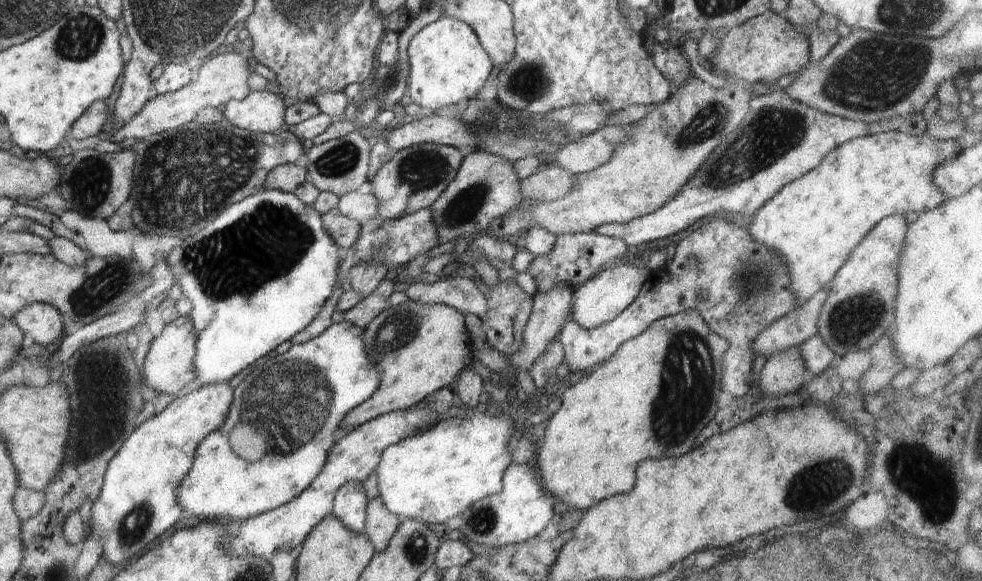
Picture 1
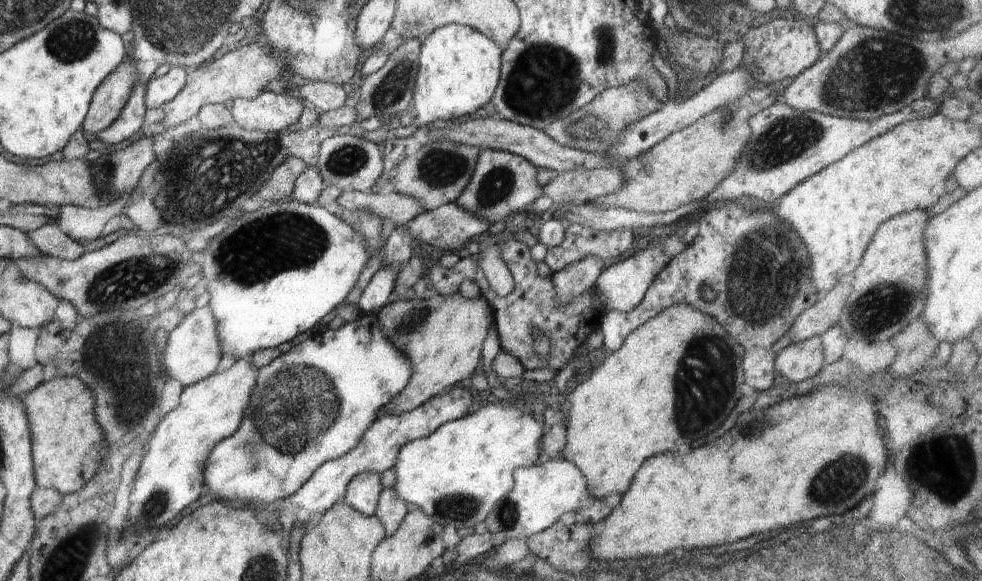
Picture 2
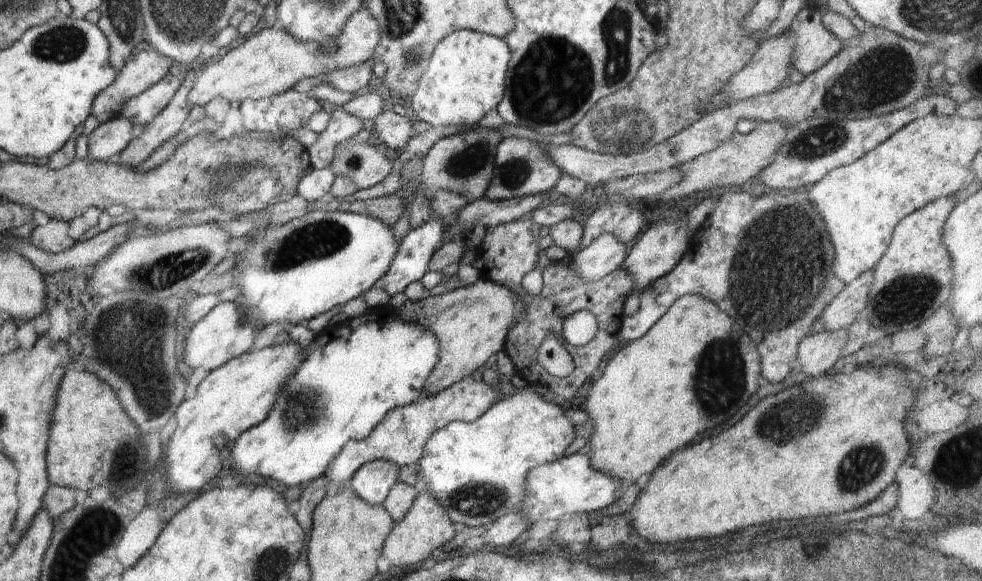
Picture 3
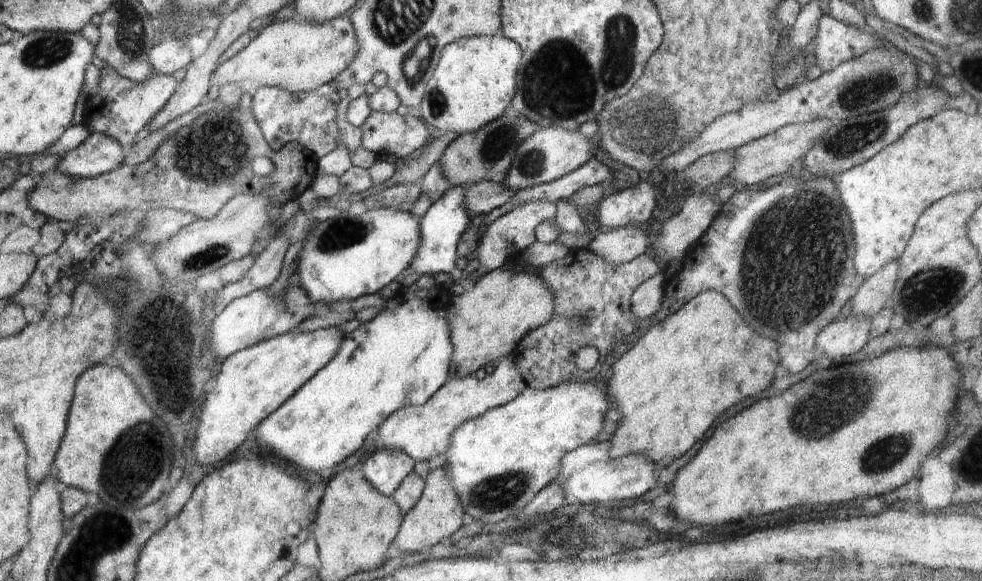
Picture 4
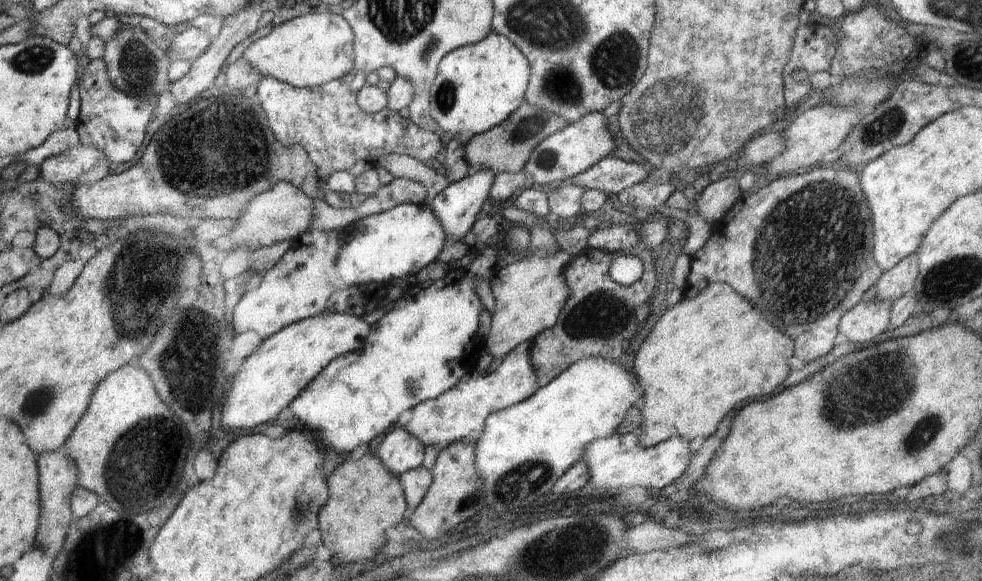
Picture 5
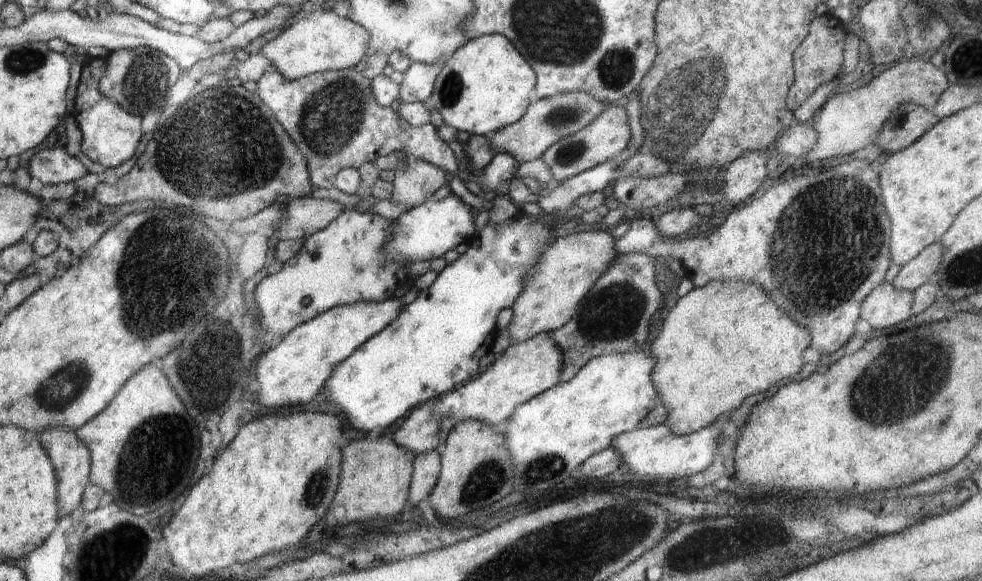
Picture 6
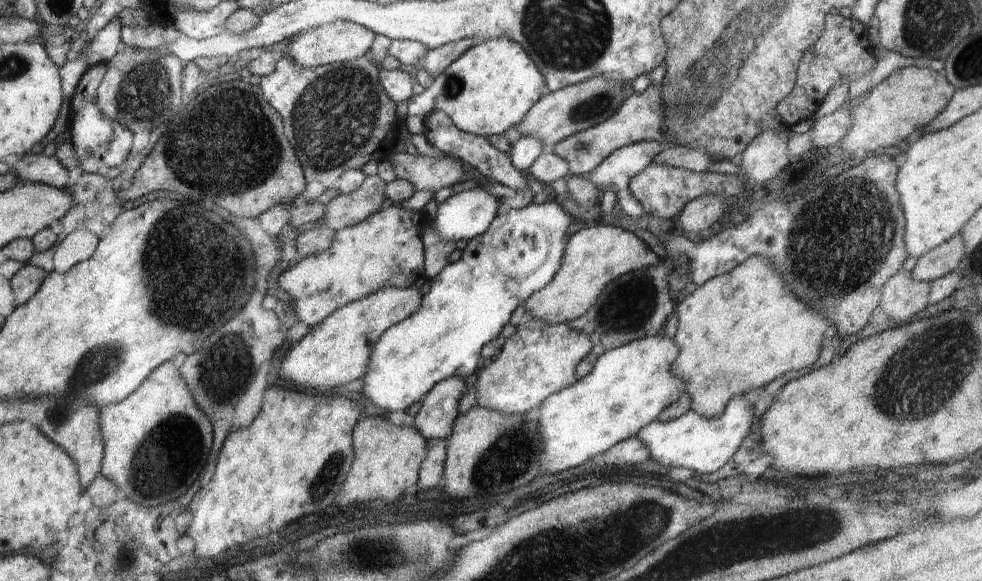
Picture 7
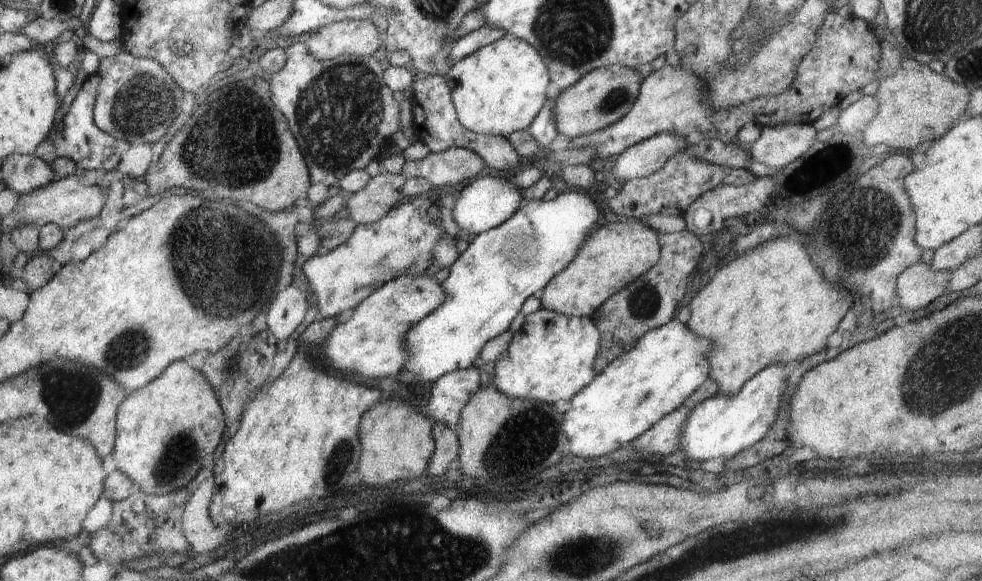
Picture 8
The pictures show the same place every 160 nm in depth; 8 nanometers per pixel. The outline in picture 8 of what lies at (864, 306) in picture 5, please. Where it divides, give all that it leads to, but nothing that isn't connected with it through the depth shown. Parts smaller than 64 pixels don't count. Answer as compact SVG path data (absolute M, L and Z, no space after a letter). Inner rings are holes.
M920 260L898 275L895 304L904 311L924 308L948 292L950 279L951 272L948 269L934 270L930 263Z

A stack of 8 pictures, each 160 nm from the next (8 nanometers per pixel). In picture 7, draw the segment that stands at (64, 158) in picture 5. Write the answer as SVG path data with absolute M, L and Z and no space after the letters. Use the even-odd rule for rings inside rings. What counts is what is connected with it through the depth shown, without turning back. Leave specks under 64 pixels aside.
M28 153L15 163L14 170L20 182L30 181L62 189L66 187L68 180L68 169L56 155Z

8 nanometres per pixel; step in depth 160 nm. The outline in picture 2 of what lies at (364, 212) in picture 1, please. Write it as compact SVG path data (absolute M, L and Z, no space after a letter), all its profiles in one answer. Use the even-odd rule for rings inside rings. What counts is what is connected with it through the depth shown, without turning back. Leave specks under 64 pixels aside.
M341 191L335 205L343 209L369 210L379 216L380 220L384 218L392 220L396 227L409 225L412 219L424 211L428 211L423 210L418 199L396 191L383 195L379 193L375 195L372 192Z

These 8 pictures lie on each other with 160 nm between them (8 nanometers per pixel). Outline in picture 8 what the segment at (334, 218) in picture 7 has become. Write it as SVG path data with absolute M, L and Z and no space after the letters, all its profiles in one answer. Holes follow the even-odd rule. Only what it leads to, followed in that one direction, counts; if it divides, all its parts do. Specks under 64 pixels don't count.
M402 173L371 177L362 190L347 196L344 214L357 224L374 224L405 200L401 188L406 180Z

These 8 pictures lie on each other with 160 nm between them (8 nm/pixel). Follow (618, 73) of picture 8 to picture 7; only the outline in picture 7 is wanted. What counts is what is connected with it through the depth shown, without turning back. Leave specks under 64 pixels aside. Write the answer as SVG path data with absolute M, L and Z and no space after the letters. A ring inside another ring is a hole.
M595 76L588 80L562 87L556 92L545 92L543 97L526 113L516 126L522 135L534 135L541 143L552 148L556 143L577 132L592 128L608 120L623 103L622 85L616 81Z

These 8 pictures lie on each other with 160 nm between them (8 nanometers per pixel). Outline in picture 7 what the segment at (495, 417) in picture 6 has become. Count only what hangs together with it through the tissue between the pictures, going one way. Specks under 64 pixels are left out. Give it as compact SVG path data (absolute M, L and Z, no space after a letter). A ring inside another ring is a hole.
M525 317L524 321L517 326L516 332L505 340L499 355L478 376L476 384L473 385L478 391L476 405L508 414L523 414L526 418L537 420L541 412L541 404L548 396L572 386L577 381L575 373L577 366L591 348L591 338L570 328L568 323L550 324L540 319Z

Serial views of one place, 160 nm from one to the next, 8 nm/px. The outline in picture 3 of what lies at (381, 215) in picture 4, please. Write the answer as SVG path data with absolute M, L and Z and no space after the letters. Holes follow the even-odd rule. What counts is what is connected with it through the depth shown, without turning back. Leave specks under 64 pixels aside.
M344 208L310 211L298 223L282 228L270 226L245 248L244 254L238 258L238 274L242 274L242 282L238 286L242 289L242 296L236 303L241 304L241 309L259 327L273 322L300 322L305 325L324 310L365 295L389 271L398 247L399 240L393 230L379 218L352 213Z

